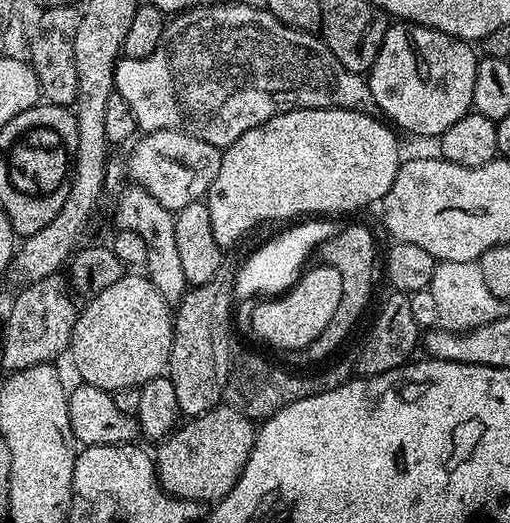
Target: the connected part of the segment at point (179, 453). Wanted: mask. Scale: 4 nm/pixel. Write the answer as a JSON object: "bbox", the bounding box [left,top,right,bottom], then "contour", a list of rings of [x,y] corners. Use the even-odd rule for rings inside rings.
{"bbox":[154,403,257,503],"contour":[[[222,403],[208,413],[184,420],[158,442],[156,449],[159,450],[154,450],[155,475],[159,478],[159,486],[183,501],[217,503],[233,491],[255,446],[256,432],[257,425],[252,418]]]}

